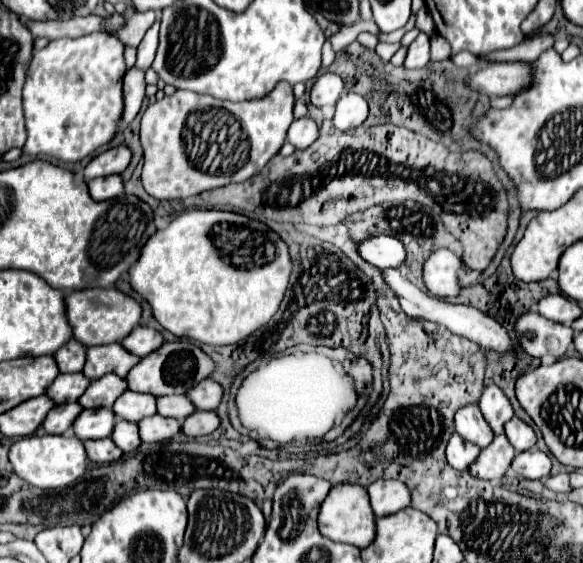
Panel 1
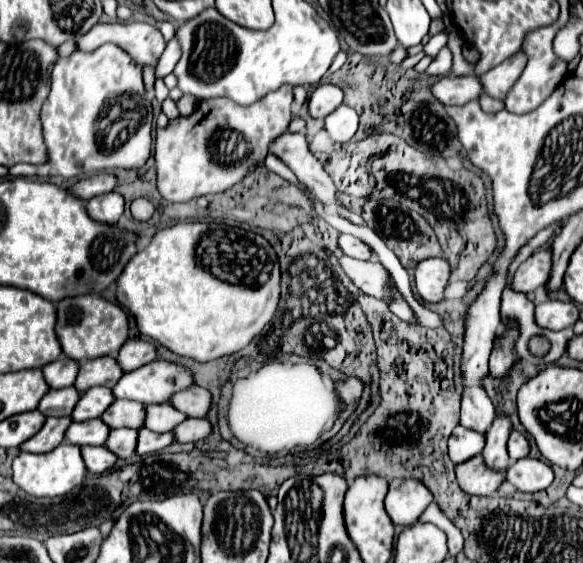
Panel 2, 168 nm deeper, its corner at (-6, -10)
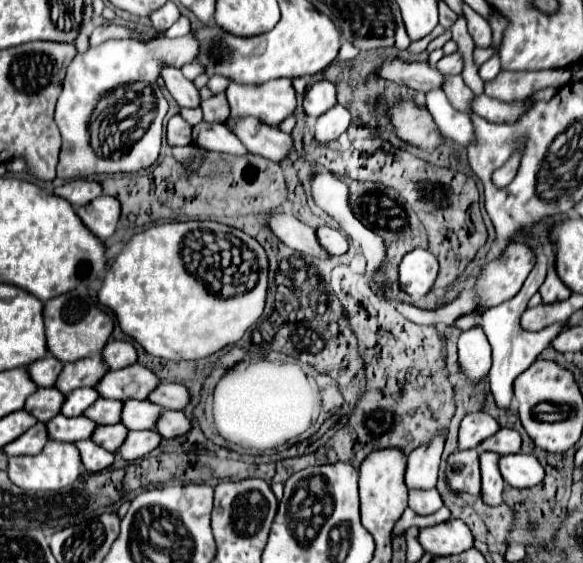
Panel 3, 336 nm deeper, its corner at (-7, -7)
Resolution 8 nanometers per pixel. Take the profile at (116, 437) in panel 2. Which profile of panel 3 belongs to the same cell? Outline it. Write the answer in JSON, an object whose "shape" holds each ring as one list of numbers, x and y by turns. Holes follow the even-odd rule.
{"shape":[[121,423,115,425,97,425,95,433,91,435,91,439,101,445,103,449,115,453,119,449,119,445,125,441,127,437,127,429]]}

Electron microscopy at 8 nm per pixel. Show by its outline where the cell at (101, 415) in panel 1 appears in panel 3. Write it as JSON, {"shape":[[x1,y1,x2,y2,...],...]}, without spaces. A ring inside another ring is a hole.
{"shape":[[61,413,55,415,51,421,45,423,47,425,47,435,49,439,55,441,69,441,75,443,79,439,89,439,91,433,95,431,95,423,91,423,91,419,87,419,85,415,78,417,63,417]]}

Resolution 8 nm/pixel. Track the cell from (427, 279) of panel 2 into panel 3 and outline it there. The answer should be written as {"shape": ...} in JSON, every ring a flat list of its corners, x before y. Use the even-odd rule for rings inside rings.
{"shape":[[413,249,399,263,399,285,411,297,423,297,437,279,439,263,427,249]]}

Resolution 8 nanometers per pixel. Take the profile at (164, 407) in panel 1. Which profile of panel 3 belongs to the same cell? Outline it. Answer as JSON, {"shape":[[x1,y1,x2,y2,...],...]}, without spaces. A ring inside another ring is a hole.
{"shape":[[147,399,145,401,123,401,121,425,125,425,129,431,153,429,159,413,161,413,161,407,153,405]]}

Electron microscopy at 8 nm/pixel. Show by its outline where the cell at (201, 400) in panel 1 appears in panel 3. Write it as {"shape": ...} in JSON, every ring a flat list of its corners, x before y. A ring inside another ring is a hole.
{"shape":[[159,383,147,399,163,409,183,409,189,403,189,391,179,383]]}

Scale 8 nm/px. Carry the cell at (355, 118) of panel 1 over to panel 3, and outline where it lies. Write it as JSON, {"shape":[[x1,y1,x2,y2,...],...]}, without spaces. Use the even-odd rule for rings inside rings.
{"shape":[[335,105,331,107,327,113,323,113,317,123,315,123,315,139,319,143,327,143,327,141,333,141,337,139,343,131,347,131,351,123,351,113,341,107,341,105]]}

